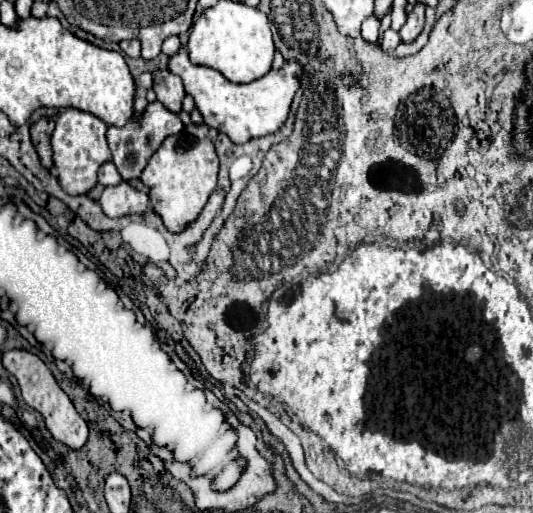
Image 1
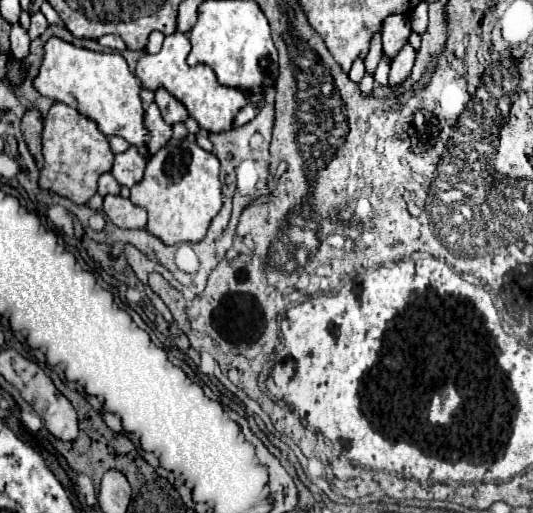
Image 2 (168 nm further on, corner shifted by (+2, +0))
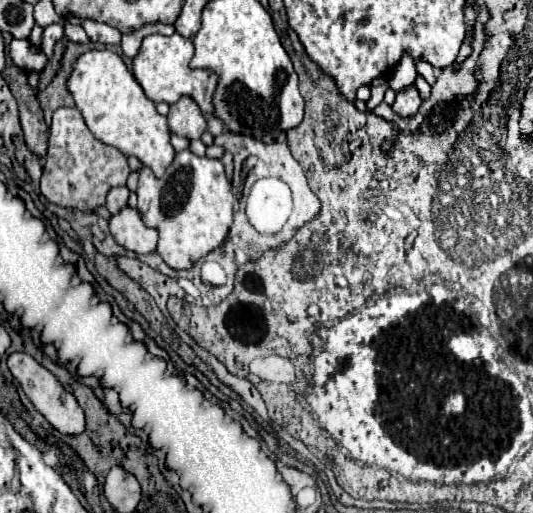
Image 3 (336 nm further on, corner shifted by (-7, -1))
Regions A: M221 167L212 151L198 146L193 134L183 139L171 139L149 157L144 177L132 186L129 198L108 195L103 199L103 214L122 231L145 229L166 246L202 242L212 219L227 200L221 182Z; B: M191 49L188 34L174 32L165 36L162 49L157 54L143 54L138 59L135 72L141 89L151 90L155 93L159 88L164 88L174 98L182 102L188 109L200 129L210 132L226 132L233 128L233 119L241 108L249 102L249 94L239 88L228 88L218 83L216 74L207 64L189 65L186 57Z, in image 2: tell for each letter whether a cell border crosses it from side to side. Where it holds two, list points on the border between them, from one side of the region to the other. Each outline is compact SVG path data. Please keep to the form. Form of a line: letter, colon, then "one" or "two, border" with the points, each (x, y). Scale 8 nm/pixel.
A: two, border (128, 198), (145, 211), (145, 228)
B: one

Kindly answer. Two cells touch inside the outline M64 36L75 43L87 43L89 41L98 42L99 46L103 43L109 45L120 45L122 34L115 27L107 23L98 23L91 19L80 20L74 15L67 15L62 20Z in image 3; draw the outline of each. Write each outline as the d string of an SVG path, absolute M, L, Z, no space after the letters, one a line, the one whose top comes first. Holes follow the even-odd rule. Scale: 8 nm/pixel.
M67 15L65 19L70 23L79 24L87 32L87 36L90 41L98 42L99 46L103 43L109 45L120 45L122 40L122 34L115 27L107 25L107 23L98 23L91 19L80 20L74 17L74 15Z
M63 19L62 25L64 29L64 36L69 40L75 43L87 43L89 38L87 32L79 24L70 23L68 20Z

